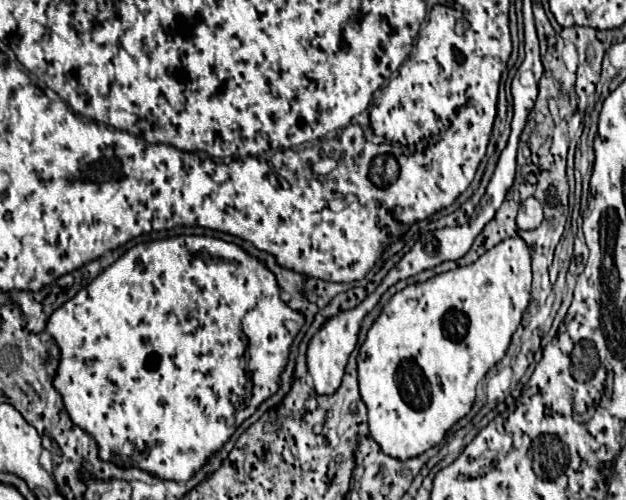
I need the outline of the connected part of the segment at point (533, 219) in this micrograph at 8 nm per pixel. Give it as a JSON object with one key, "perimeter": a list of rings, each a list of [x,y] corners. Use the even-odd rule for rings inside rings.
{"perimeter":[[[527,198],[521,202],[519,214],[517,214],[517,226],[521,230],[533,230],[543,222],[543,208],[537,198]]]}

